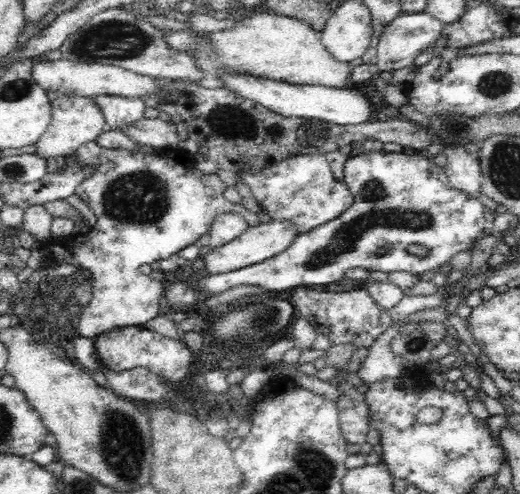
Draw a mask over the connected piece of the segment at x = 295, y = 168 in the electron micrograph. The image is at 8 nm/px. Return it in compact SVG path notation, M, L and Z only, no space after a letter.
M321 154L293 156L241 180L249 185L253 201L259 202L261 209L268 212L271 220L292 220L300 234L340 218L341 214L354 206L353 195L347 183L332 177L329 163L325 155Z

